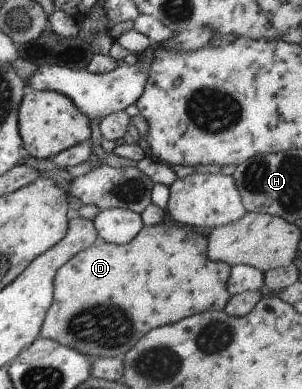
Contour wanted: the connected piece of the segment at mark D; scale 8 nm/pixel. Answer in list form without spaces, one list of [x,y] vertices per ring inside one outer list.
[[[160,223],[143,226],[135,239],[127,245],[109,245],[99,237],[95,245],[81,250],[63,267],[57,269],[51,305],[47,308],[38,337],[49,338],[61,345],[73,347],[79,353],[95,357],[123,357],[127,347],[133,347],[149,329],[175,323],[183,317],[201,311],[221,311],[230,298],[226,290],[231,268],[225,262],[213,263],[205,257],[207,241],[203,235],[179,227]]]

